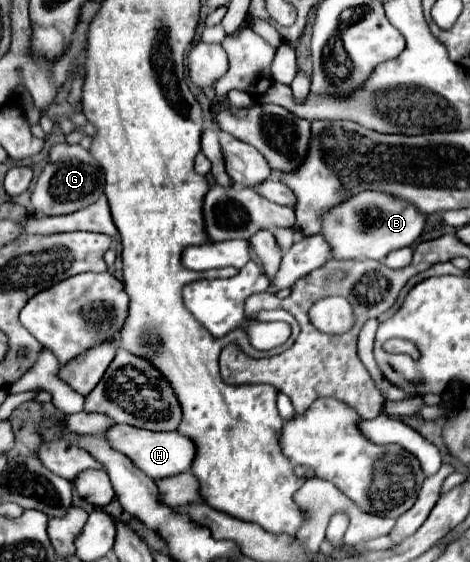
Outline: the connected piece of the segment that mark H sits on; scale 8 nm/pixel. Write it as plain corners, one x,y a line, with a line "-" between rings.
114,423
106,431
106,437
114,445
114,449
128,455
132,463
136,463
136,467
140,467
152,479
166,479
166,477
190,471
190,463
194,461
194,443
190,443
190,439
186,439
186,435
180,435
178,431
156,433
156,431
138,429
132,425

